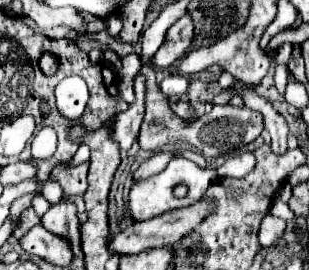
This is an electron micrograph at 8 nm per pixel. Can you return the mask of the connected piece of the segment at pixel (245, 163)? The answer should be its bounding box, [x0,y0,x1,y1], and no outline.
[217,152,255,178]

